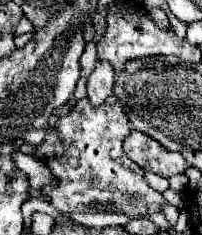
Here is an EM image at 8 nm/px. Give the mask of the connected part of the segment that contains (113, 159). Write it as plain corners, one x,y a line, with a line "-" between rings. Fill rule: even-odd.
109,96
99,108
83,98
67,116
59,118
59,122
47,130
45,142
37,146
35,156
45,162
59,180
57,186
43,188
43,194
49,196
59,212
95,212
97,206
107,206
111,212
131,218
159,212
159,206
165,202
163,196
149,188
143,178
143,168
127,160
121,148
127,132
129,118
115,96

